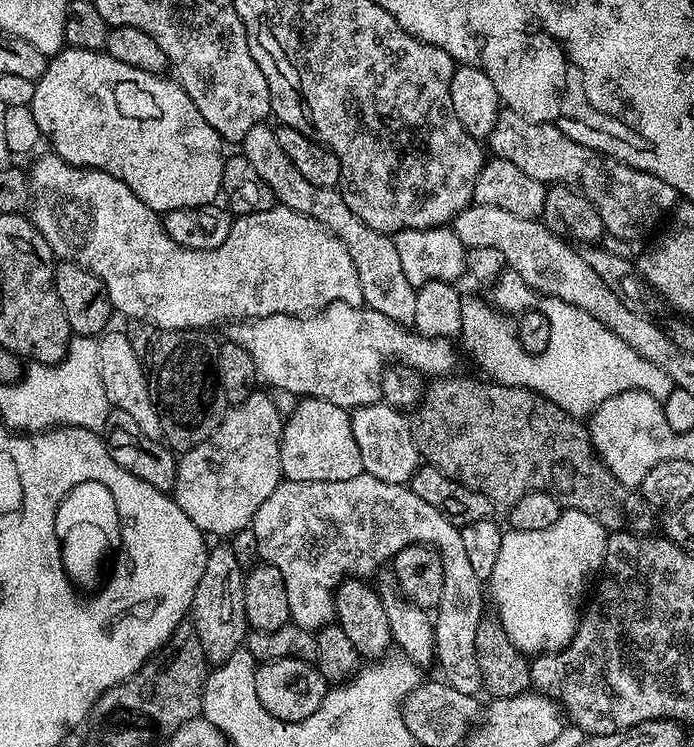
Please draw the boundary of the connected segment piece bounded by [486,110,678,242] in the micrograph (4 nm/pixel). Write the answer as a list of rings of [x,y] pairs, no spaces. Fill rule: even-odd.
[[[502,110],[498,114],[498,122],[494,122],[494,130],[488,135],[486,144],[490,152],[492,147],[491,155],[495,159],[514,162],[518,170],[530,174],[530,178],[538,178],[546,186],[568,184],[571,188],[583,192],[586,198],[590,198],[590,202],[594,202],[598,214],[602,214],[605,233],[620,242],[636,242],[639,236],[646,235],[663,216],[665,219],[678,203],[678,193],[674,186],[662,182],[662,178],[631,168],[629,164],[624,164],[613,156],[605,156],[603,152],[582,146],[562,134],[562,130],[558,130],[554,124],[535,124],[522,118],[522,114],[517,112]]]

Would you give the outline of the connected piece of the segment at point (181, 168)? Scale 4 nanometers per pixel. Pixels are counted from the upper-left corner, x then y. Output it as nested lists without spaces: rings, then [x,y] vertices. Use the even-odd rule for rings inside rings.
[[[65,47],[49,59],[46,70],[36,81],[30,107],[41,137],[52,143],[51,151],[55,155],[79,168],[100,168],[126,182],[155,212],[163,214],[213,203],[222,192],[225,141],[202,118],[187,90],[175,79],[168,78],[126,66],[126,62],[118,62],[103,50],[91,52]]]

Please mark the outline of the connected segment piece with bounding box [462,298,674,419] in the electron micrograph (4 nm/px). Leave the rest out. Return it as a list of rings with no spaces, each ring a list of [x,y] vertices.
[[[470,298],[464,300],[464,305],[462,306],[462,340],[468,343],[468,348],[472,351],[472,356],[476,359],[476,364],[485,372],[483,375],[487,377],[489,381],[495,382],[497,384],[505,384],[511,388],[526,388],[530,389],[532,392],[537,392],[545,400],[550,400],[554,402],[556,406],[560,409],[570,413],[571,416],[575,416],[576,419],[583,419],[589,417],[596,408],[602,404],[604,401],[608,401],[612,397],[616,397],[620,393],[632,392],[632,391],[642,391],[647,392],[648,395],[655,397],[656,399],[663,400],[666,399],[672,392],[674,387],[672,380],[668,375],[664,374],[662,370],[659,370],[652,362],[647,362],[646,359],[642,358],[636,350],[631,350],[630,346],[626,345],[626,342],[622,338],[618,338],[604,323],[598,322],[593,315],[588,314],[584,310],[579,312],[570,312],[570,310],[564,310],[560,316],[558,316],[558,322],[554,324],[554,332],[550,332],[550,338],[547,339],[546,348],[544,351],[533,355],[526,351],[526,349],[520,344],[520,340],[516,337],[516,329],[514,327],[513,321],[508,319],[503,313],[497,311],[495,307],[492,307],[487,300],[470,300]]]

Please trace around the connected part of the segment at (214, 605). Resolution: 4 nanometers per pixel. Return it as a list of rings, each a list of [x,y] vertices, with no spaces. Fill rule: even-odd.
[[[220,542],[217,548],[213,547],[206,558],[206,570],[202,570],[202,582],[198,582],[198,590],[194,594],[194,602],[192,603],[192,610],[190,613],[190,622],[194,626],[194,630],[198,634],[198,642],[202,642],[202,650],[206,654],[209,665],[215,666],[224,664],[234,654],[234,650],[238,650],[245,643],[246,637],[250,631],[248,627],[248,619],[246,618],[246,594],[244,593],[244,578],[246,569],[242,567],[238,559],[234,556],[234,550],[227,543]]]

